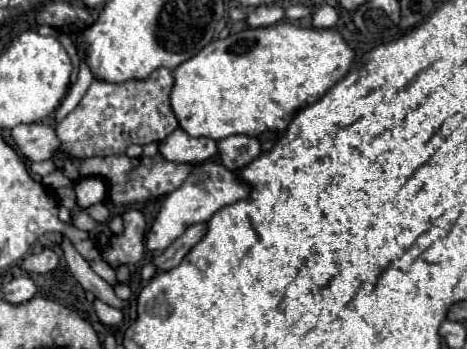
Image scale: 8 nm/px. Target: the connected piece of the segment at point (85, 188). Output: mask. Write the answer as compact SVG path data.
M81 177L75 183L77 203L81 207L89 207L95 203L101 203L107 197L107 185L101 177Z

